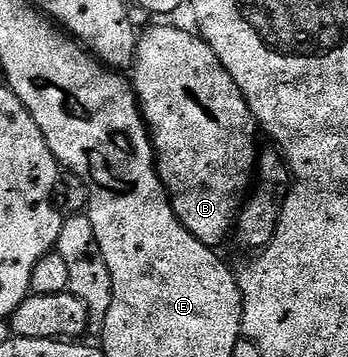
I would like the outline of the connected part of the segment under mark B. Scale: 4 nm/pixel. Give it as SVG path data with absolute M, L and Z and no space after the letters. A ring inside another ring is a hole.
M150 26L137 40L131 82L141 105L141 115L149 128L153 154L157 157L157 171L169 193L173 212L199 242L217 249L231 235L238 214L250 194L259 158L259 128L239 85L235 85L231 73L227 73L219 57L215 57L215 49L211 49L200 34L190 31Z

